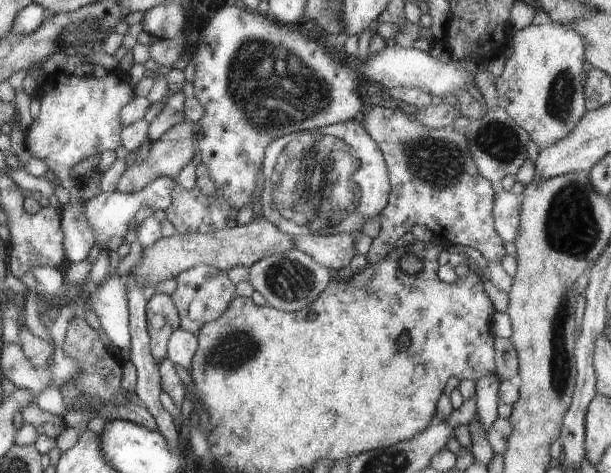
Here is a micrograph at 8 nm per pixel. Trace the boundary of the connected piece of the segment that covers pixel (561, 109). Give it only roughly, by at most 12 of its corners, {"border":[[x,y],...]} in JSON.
{"border":[[514,31],[498,104],[540,149],[589,111],[585,38]]}

